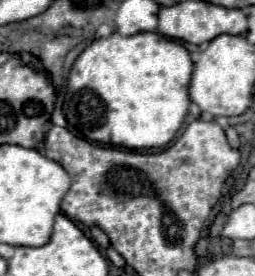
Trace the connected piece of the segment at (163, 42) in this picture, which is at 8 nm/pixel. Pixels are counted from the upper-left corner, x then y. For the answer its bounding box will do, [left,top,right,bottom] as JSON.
[63,31,193,149]

